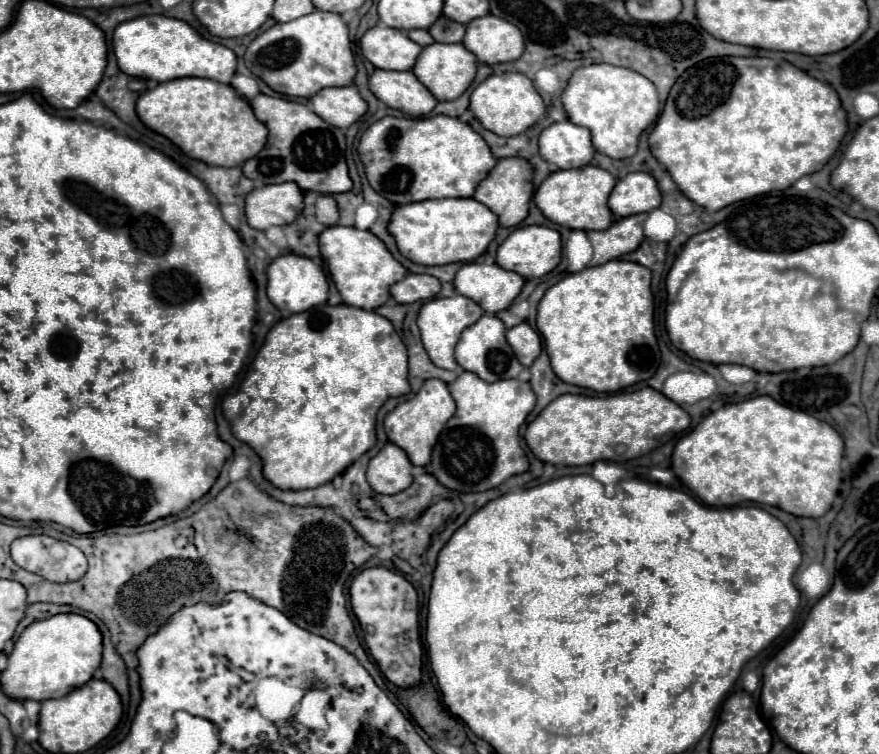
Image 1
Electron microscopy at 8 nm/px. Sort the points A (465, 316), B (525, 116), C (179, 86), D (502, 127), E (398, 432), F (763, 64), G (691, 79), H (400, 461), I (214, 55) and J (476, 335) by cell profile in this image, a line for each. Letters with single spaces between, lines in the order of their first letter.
A
B D
C
E
F G
H
I
J

